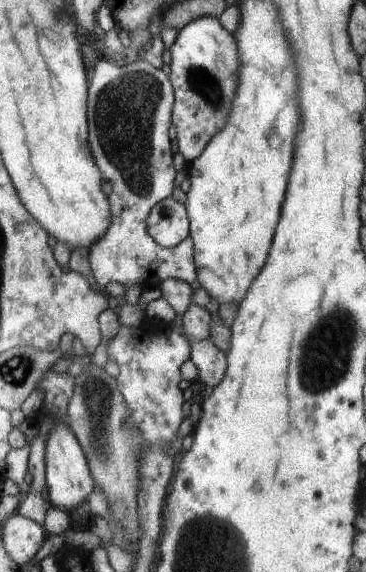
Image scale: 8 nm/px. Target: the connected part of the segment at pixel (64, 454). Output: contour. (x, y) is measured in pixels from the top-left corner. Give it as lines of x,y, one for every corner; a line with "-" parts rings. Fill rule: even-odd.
61,419
55,421
53,431
49,431
49,441
45,443
46,482
48,500
52,507
68,514
75,511
81,503
88,503
93,493
94,481
87,465
81,445
77,443
75,435
68,425

